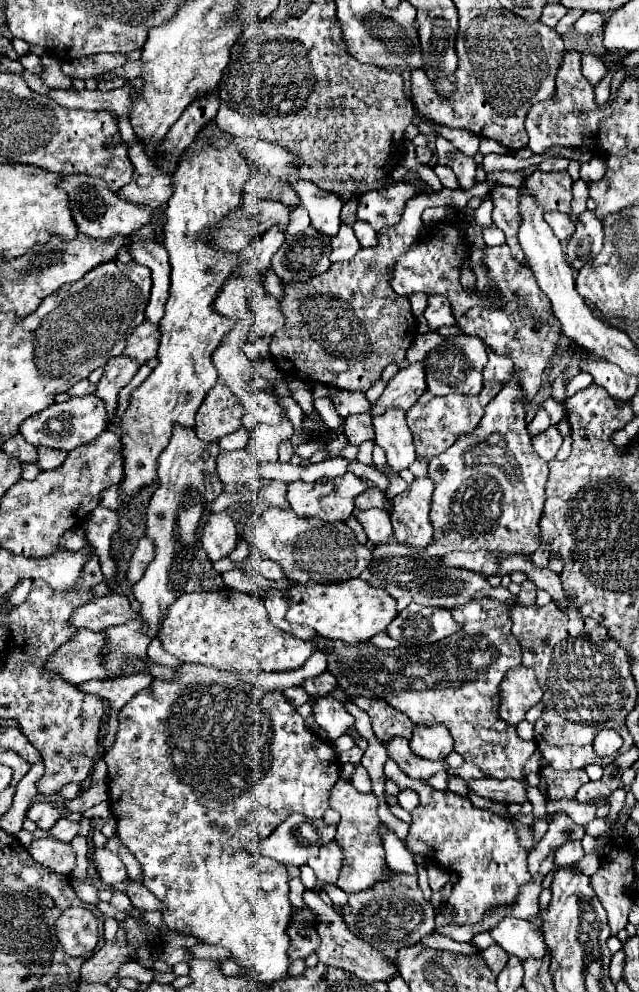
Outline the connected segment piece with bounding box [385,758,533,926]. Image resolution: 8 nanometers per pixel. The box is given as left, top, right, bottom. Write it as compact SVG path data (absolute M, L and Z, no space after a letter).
M385 762L385 776L393 780L399 788L411 788L419 794L421 804L411 812L413 822L409 828L407 848L425 858L433 856L441 866L459 874L459 882L451 892L441 912L449 924L473 926L489 914L489 910L499 910L503 906L513 906L521 886L531 882L527 856L529 852L521 848L517 828L513 820L501 818L489 810L479 810L469 798L461 798L453 792L441 792L425 782L409 778L397 762Z

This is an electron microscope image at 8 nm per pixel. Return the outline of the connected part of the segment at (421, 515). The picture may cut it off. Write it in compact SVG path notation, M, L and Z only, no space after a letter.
M415 478L409 490L393 498L391 524L395 538L413 548L425 550L433 540L429 522L429 506L433 496L433 482L429 478Z

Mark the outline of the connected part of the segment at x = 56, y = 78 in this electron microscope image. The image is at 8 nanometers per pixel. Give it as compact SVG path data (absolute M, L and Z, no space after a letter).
M43 54L41 60L43 60L43 66L45 66L45 72L41 74L41 78L45 78L43 82L47 86L57 88L57 90L71 90L73 88L71 80L67 76L63 76L63 72L61 72L61 68L57 64L59 60L53 54Z

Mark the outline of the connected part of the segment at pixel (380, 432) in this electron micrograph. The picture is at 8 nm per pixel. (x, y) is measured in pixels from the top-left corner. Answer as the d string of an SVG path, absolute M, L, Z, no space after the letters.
M385 410L385 414L375 416L377 444L387 452L387 464L395 472L409 468L415 462L415 446L411 430L405 422L403 410Z

